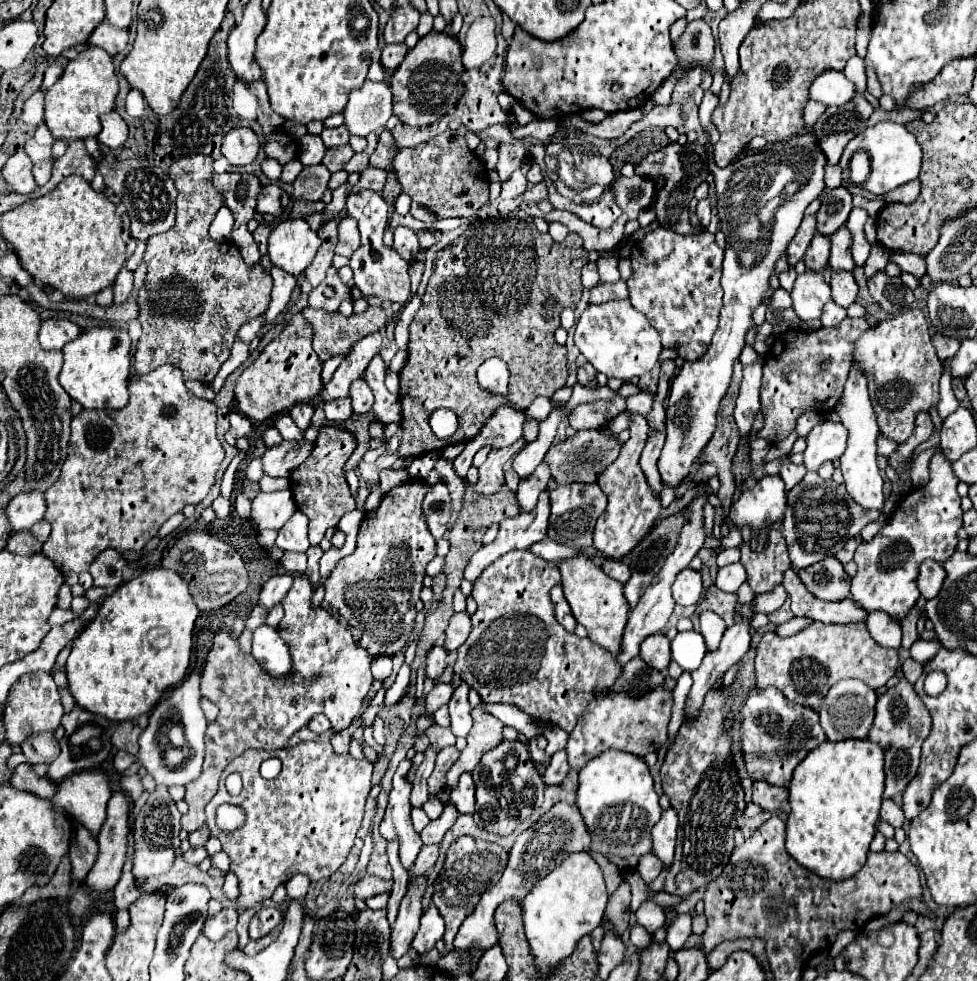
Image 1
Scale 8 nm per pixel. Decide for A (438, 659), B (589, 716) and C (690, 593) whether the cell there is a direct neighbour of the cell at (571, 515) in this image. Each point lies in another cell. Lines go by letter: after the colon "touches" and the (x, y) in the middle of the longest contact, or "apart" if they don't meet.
A: apart
B: apart
C: apart

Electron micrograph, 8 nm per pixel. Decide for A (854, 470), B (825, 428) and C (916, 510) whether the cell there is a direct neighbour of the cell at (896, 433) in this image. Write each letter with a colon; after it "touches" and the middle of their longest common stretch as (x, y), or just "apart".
A: touches (869, 394)
B: apart
C: apart

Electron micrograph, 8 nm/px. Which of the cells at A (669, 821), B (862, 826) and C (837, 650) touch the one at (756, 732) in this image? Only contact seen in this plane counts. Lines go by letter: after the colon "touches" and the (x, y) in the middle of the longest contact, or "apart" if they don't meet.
A: apart
B: touches (803, 760)
C: touches (786, 697)

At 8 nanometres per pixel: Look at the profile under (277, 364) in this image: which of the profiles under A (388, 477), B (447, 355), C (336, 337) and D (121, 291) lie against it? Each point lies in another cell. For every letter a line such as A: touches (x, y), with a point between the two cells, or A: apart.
A: apart
B: apart
C: touches (312, 337)
D: apart

